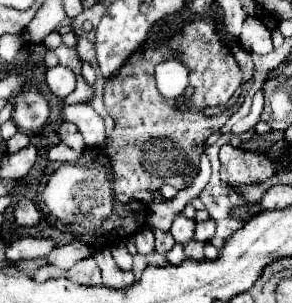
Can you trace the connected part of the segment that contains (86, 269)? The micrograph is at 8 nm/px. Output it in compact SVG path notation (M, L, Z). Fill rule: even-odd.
M87 257L87 259L79 261L73 269L67 271L67 279L71 279L73 283L87 285L87 287L97 287L97 285L101 285L101 271L99 271L95 259Z

